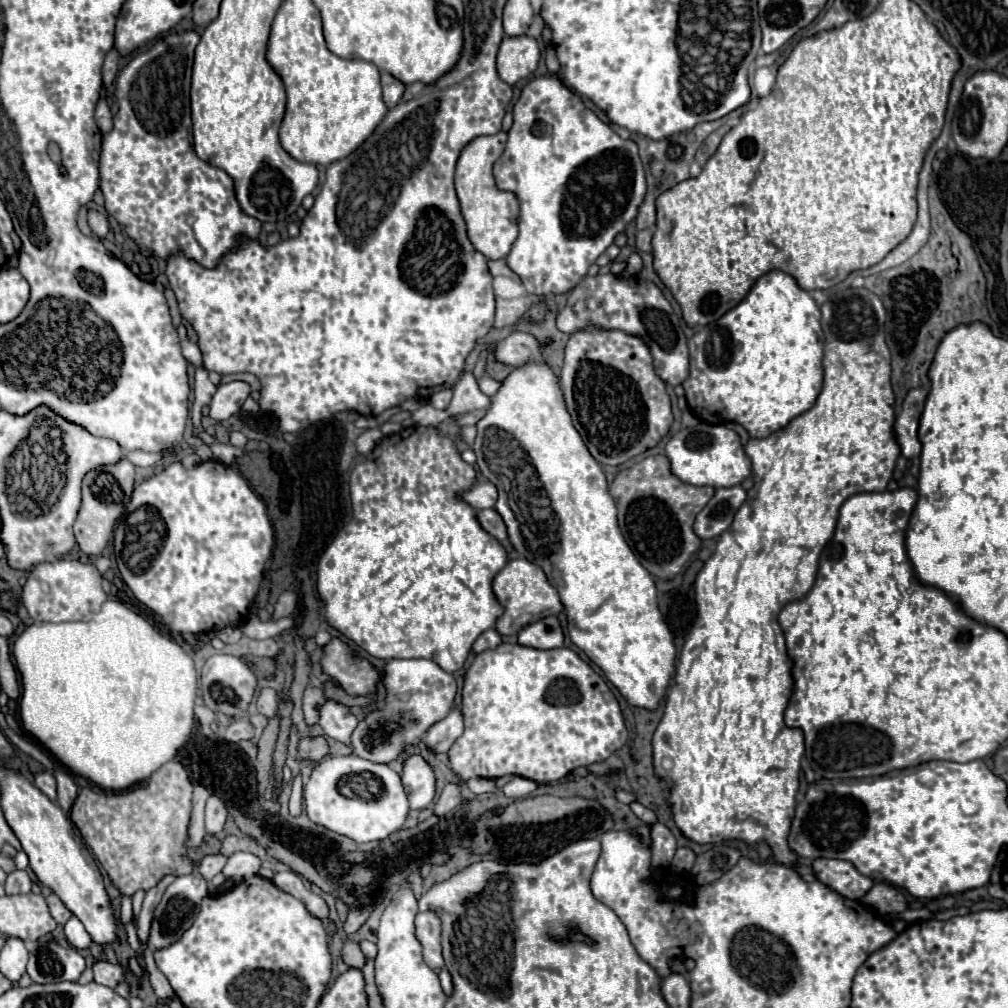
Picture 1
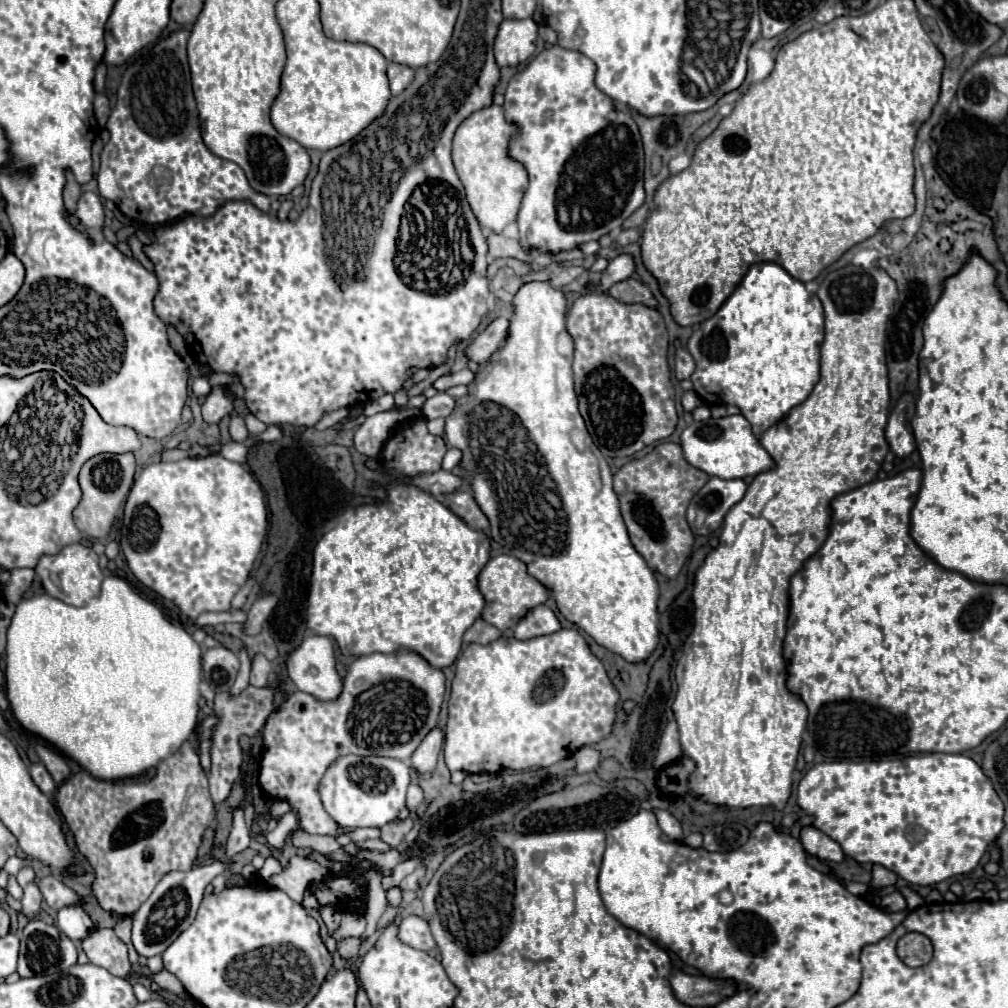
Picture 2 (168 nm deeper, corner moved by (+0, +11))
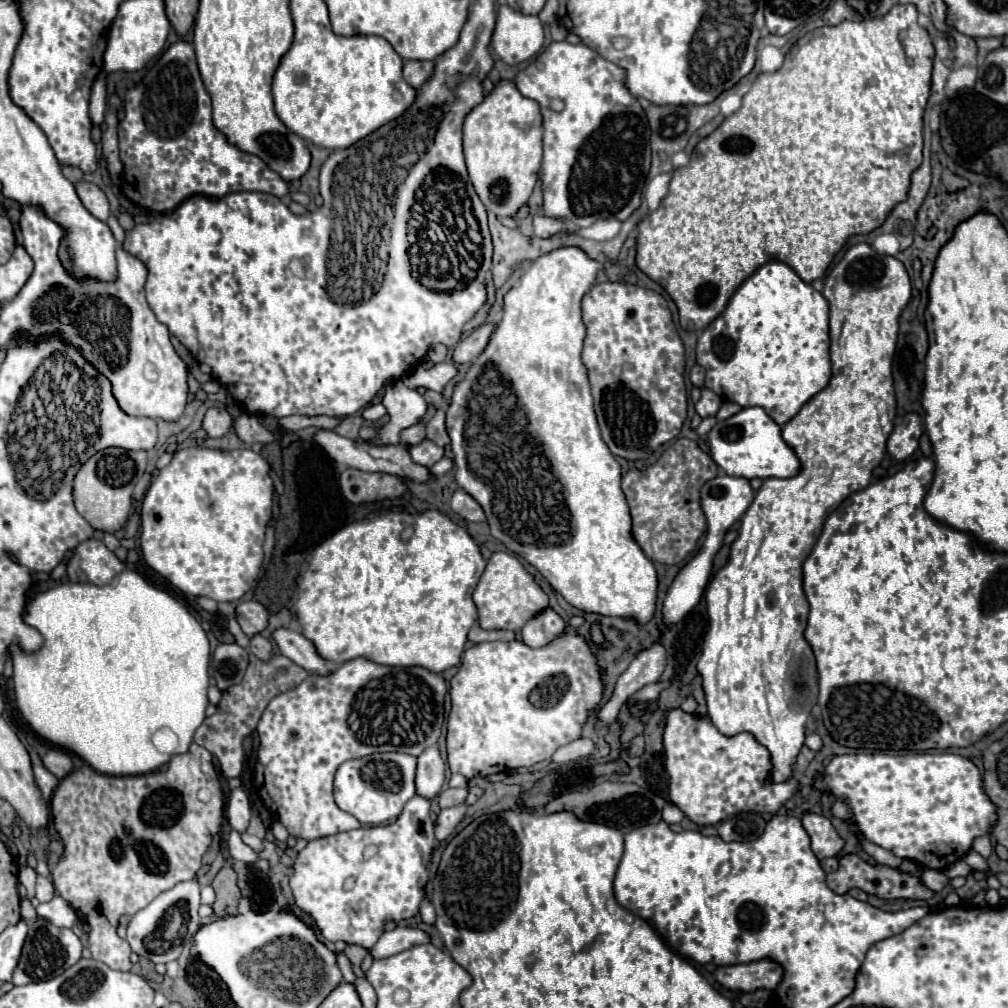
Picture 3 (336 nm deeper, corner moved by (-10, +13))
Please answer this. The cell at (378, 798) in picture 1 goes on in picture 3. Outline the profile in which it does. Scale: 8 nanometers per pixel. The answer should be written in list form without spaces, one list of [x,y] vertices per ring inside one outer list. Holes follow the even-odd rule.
[[[374,753],[368,757],[346,761],[334,777],[336,805],[354,815],[362,825],[382,825],[396,819],[406,801],[416,795],[414,787],[416,757],[406,753]]]

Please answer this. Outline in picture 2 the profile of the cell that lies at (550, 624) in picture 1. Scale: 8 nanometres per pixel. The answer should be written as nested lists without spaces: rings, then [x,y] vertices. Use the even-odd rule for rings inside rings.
[[[538,605],[534,607],[534,611],[530,611],[514,629],[514,637],[520,641],[526,639],[534,639],[540,635],[550,635],[556,633],[560,629],[560,621],[556,619],[554,611],[546,605]]]

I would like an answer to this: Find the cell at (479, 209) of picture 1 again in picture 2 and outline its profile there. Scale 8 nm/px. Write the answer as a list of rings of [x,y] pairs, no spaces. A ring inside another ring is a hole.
[[[492,103],[490,107],[484,107],[464,119],[456,129],[452,143],[454,167],[462,185],[466,187],[466,199],[478,223],[494,233],[502,233],[502,229],[516,219],[522,195],[528,187],[526,169],[508,155],[508,143],[516,133],[518,125],[506,121],[504,109]]]

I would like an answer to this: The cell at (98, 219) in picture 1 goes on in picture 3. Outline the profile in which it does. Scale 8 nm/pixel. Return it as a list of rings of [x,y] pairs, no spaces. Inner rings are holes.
[[[82,181],[82,183],[76,185],[76,193],[78,193],[82,205],[84,205],[96,219],[108,221],[108,217],[110,217],[110,205],[108,205],[108,199],[106,199],[104,191],[102,191],[98,185]]]

